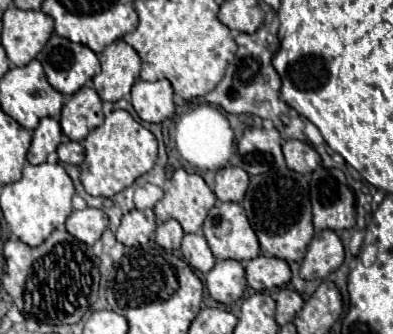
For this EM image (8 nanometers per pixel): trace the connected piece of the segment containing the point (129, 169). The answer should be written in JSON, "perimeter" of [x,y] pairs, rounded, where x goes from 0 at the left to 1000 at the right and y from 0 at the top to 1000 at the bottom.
{"perimeter":[[[293,326],[267,350],[267,368],[237,386],[216,416],[216,482],[206,488],[206,548],[226,584],[288,590],[293,578],[328,560],[349,530],[384,512],[399,476],[394,404],[349,368],[333,338]]]}

